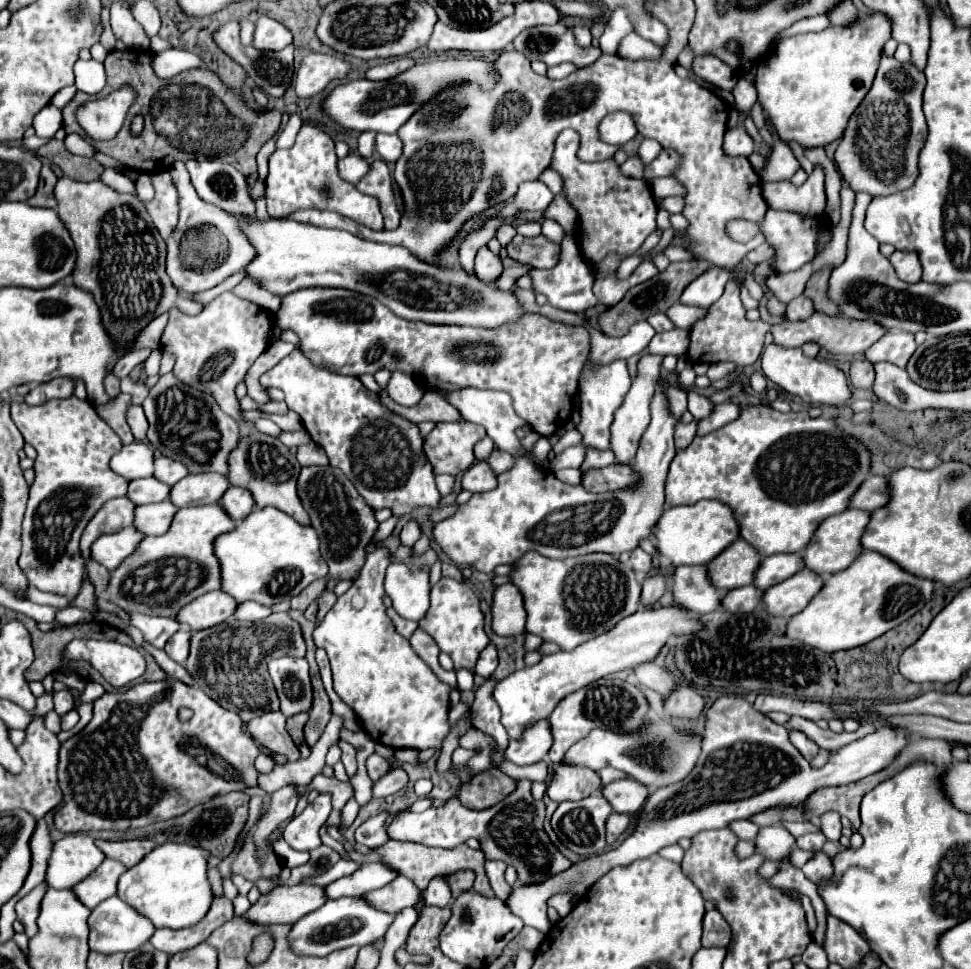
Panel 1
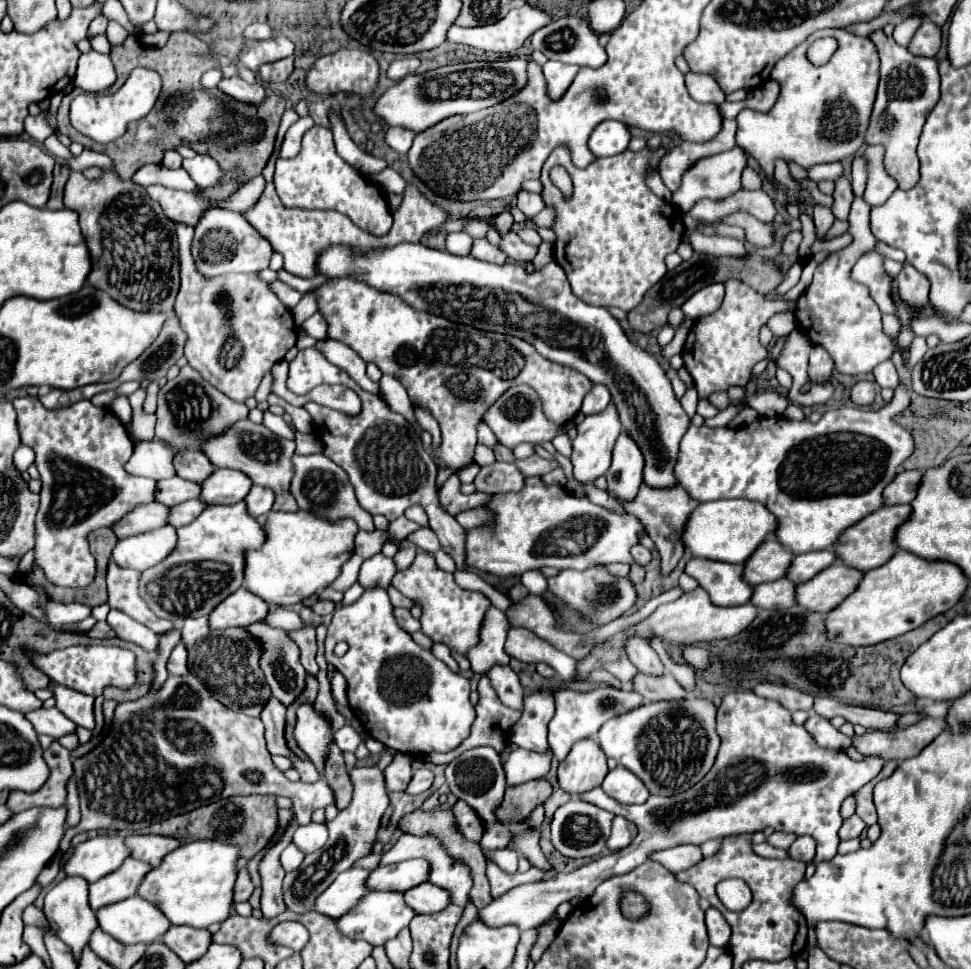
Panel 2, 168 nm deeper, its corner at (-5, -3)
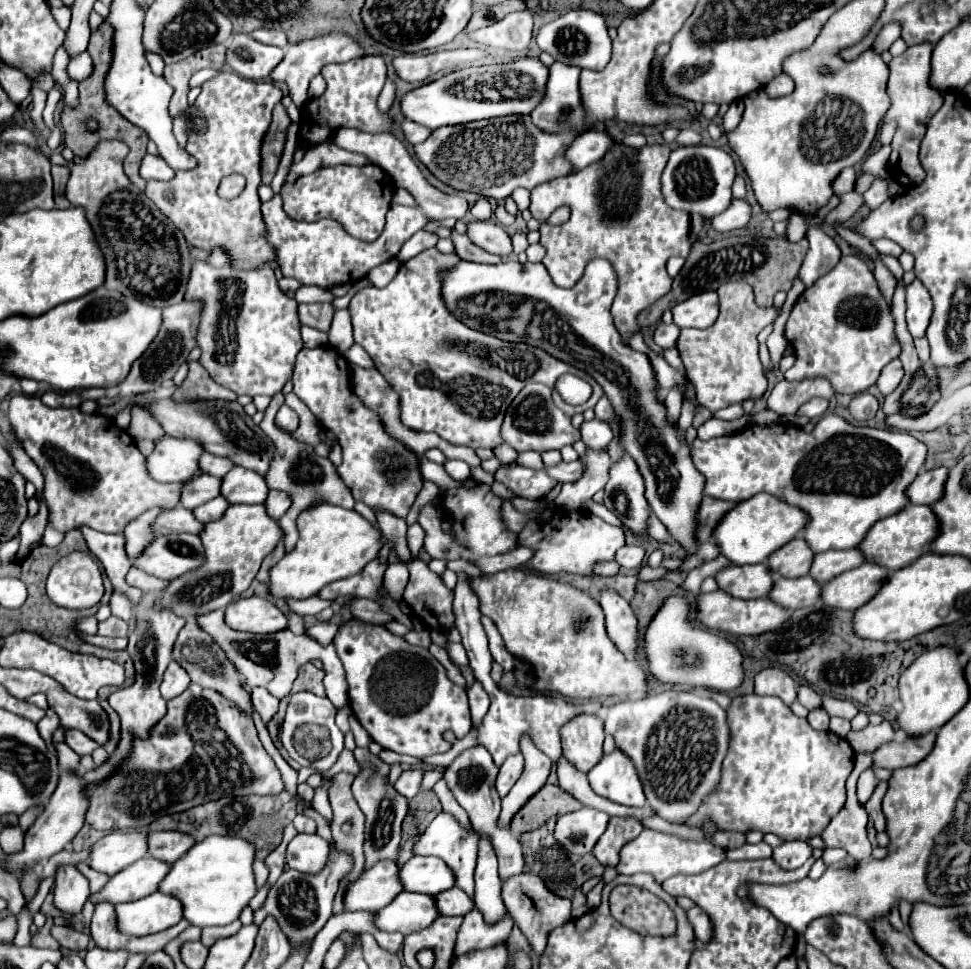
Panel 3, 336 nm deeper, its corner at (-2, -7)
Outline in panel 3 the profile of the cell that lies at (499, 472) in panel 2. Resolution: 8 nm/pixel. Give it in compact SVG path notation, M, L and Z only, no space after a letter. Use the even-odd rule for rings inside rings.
M512 466L512 468L500 468L494 474L496 480L506 484L514 494L528 498L528 500L540 500L544 498L554 486L554 478L546 474L546 470L530 470L522 466Z

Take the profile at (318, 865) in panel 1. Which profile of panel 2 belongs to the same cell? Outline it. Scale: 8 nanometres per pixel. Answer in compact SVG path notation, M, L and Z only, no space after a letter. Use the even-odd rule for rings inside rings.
M367 766L367 768L353 768L349 772L351 782L355 786L353 792L353 800L351 804L339 812L339 816L331 822L327 822L329 828L329 840L327 844L305 856L303 864L295 870L289 872L283 880L283 894L285 894L285 904L289 910L293 912L309 912L313 908L315 898L327 890L327 886L345 870L351 868L351 864L357 858L363 858L371 852L373 842L375 842L375 834L381 826L381 818L389 806L389 798L387 798L387 790L383 784L383 774L377 766Z

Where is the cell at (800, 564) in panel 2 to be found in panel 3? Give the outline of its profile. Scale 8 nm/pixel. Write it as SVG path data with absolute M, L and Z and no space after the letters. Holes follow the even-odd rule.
M858 548L828 550L828 552L822 552L822 554L814 556L810 576L818 582L828 582L830 578L834 578L834 576L838 576L846 570L858 568L862 562L866 562L866 558Z

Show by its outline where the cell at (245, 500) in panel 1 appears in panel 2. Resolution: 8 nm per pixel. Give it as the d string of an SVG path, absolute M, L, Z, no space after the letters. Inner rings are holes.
M253 486L249 490L249 494L245 496L245 504L247 504L249 516L259 518L261 514L267 514L271 510L271 506L273 506L273 490Z

